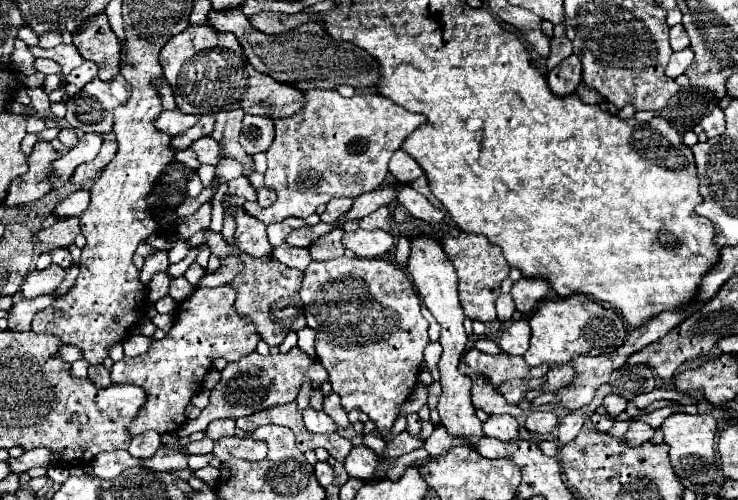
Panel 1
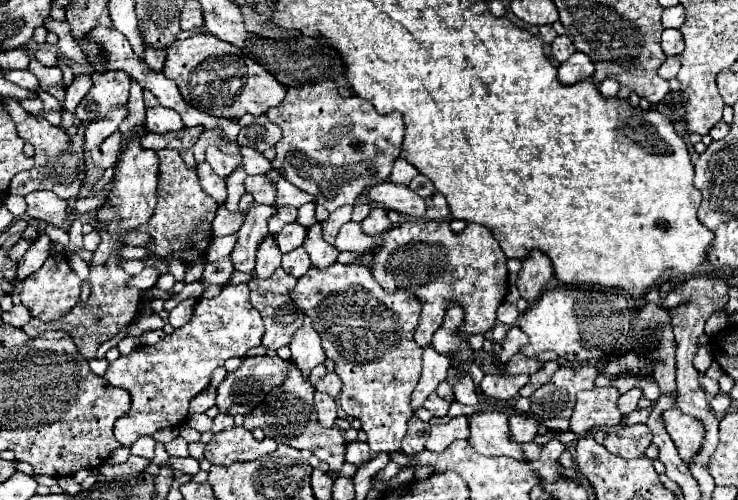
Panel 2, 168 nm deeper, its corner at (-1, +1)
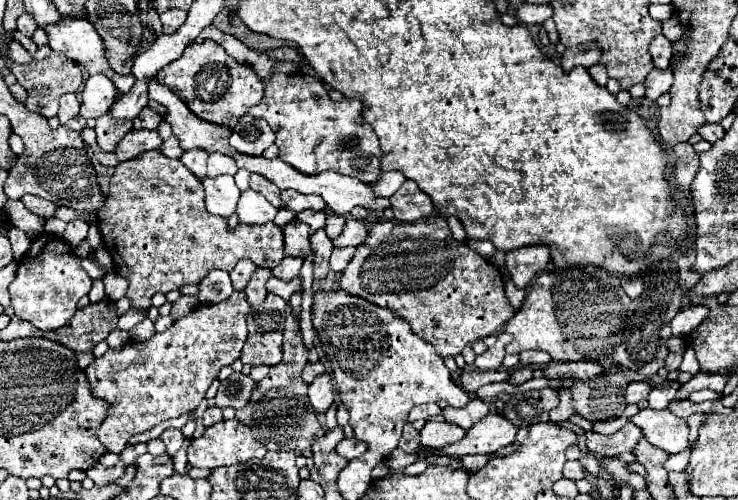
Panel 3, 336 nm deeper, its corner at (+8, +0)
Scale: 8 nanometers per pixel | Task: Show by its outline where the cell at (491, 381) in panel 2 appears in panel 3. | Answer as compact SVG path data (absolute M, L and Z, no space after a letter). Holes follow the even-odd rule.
M473 369L473 371L461 371L461 385L469 391L469 393L473 393L477 387L481 387L481 385L485 385L485 383L493 383L493 381L499 381L497 377L493 379L493 375L491 375L493 371L479 371L479 369Z

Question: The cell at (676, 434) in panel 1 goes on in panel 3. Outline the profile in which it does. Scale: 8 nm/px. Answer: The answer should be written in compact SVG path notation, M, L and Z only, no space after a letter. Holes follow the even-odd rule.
M641 409L635 417L631 417L631 421L641 429L643 437L651 445L667 453L681 453L689 447L689 425L669 409Z

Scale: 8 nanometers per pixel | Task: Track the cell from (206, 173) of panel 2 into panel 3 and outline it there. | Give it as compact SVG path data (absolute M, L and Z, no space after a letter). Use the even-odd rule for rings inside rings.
M221 175L215 179L203 179L205 187L205 205L209 213L229 217L235 213L235 205L239 201L239 187L235 185L235 179L231 175Z

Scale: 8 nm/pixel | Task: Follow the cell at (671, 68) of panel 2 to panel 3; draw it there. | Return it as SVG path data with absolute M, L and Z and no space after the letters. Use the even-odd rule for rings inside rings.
M653 69L645 79L645 89L647 89L645 97L651 101L657 101L663 93L667 93L671 89L671 81L673 81L673 73L669 69L665 69L665 71Z

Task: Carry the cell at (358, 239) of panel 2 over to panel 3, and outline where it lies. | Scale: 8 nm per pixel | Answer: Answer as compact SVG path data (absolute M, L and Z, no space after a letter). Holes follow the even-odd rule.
M329 215L323 229L325 229L327 237L333 239L333 237L337 237L343 231L343 225L345 225L345 217L341 217L341 215Z

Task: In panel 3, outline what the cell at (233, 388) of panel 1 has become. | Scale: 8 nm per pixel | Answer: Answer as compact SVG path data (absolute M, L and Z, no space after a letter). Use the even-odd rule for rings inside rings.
M233 373L229 379L221 381L221 387L217 391L217 407L233 407L233 409L243 409L251 397L251 391L255 389L255 381L249 375L243 373Z

